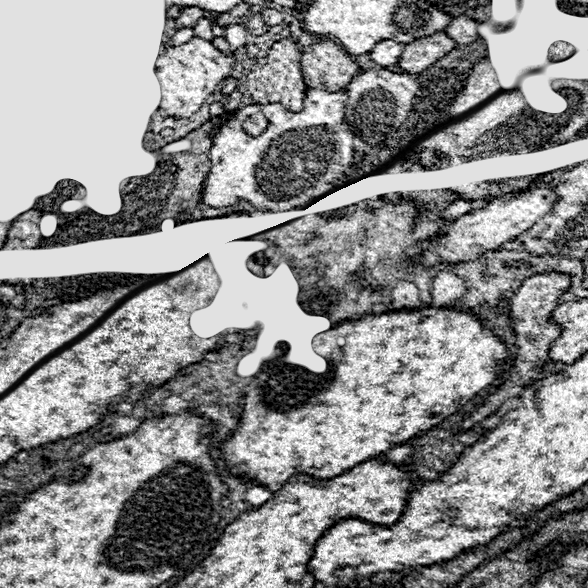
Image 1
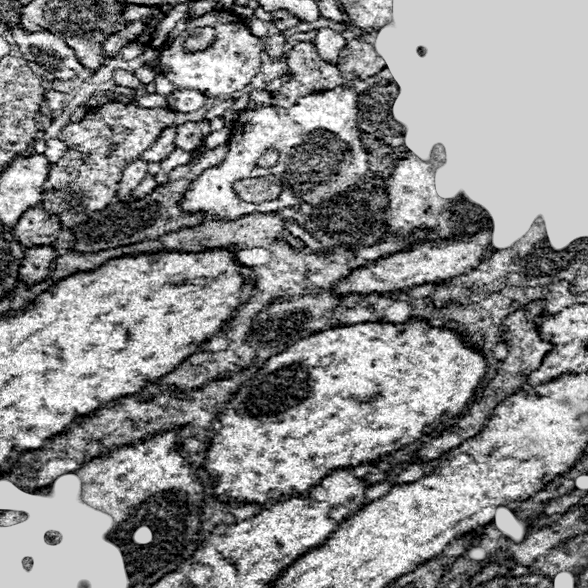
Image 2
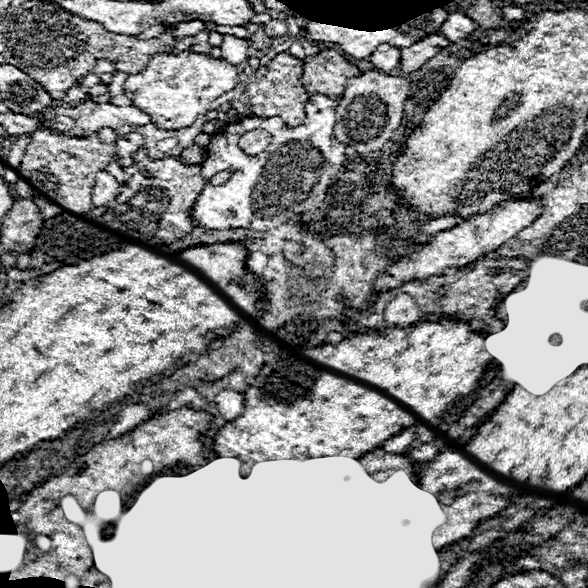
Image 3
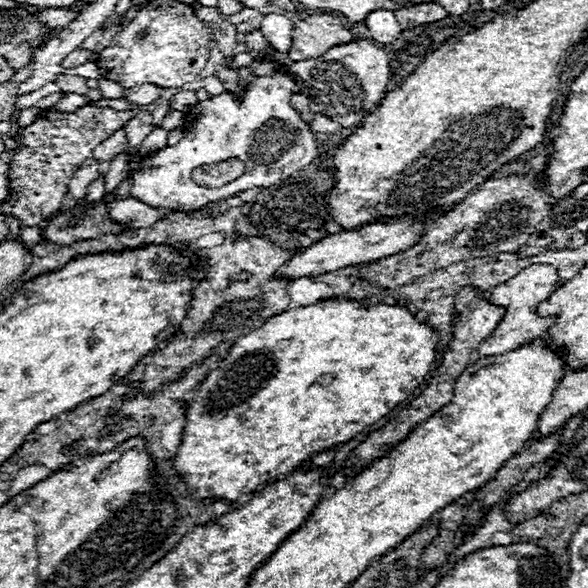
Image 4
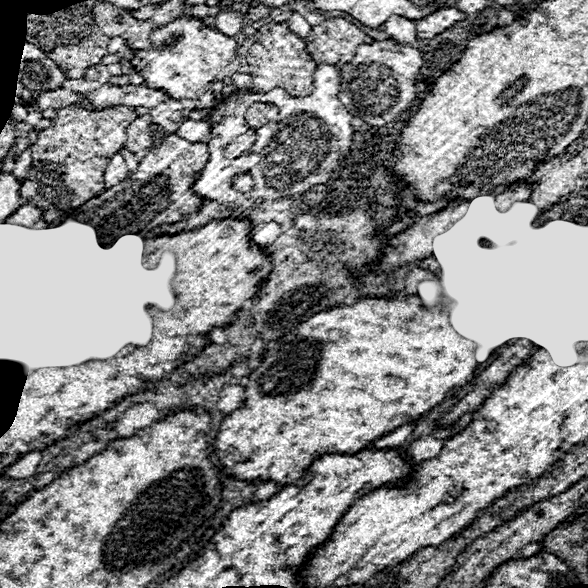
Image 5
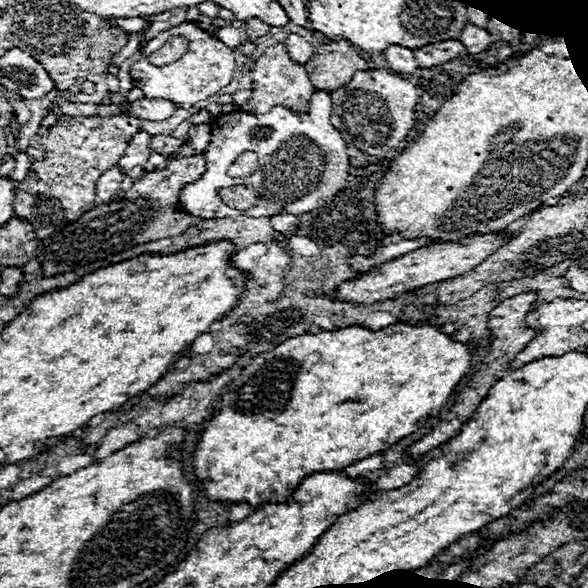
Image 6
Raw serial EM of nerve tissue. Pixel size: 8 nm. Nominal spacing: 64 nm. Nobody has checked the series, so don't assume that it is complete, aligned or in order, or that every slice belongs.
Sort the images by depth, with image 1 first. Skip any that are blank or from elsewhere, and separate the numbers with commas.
1, 3, 5, 6, 2, 4

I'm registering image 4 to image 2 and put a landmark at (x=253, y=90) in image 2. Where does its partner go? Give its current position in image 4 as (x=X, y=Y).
(x=204, y=78)

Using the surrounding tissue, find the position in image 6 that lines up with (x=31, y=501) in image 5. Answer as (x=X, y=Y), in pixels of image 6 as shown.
(x=8, y=509)

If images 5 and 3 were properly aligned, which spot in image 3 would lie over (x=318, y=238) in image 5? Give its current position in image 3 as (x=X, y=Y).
(x=301, y=271)

